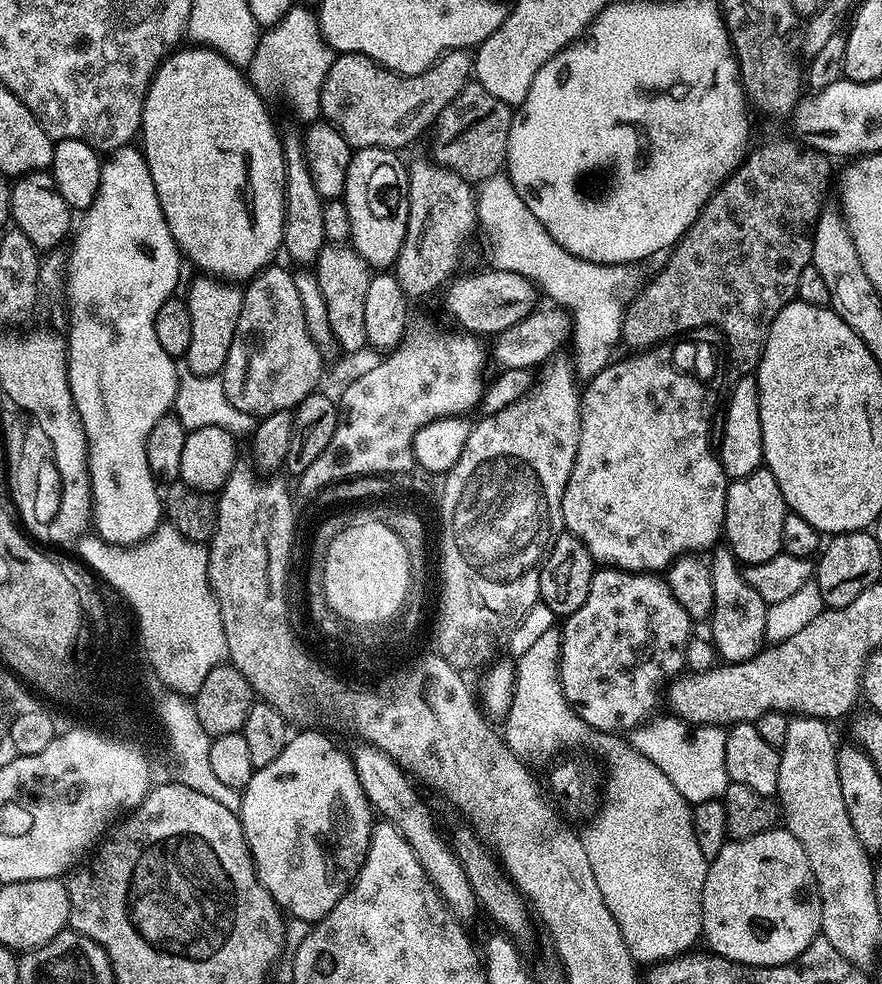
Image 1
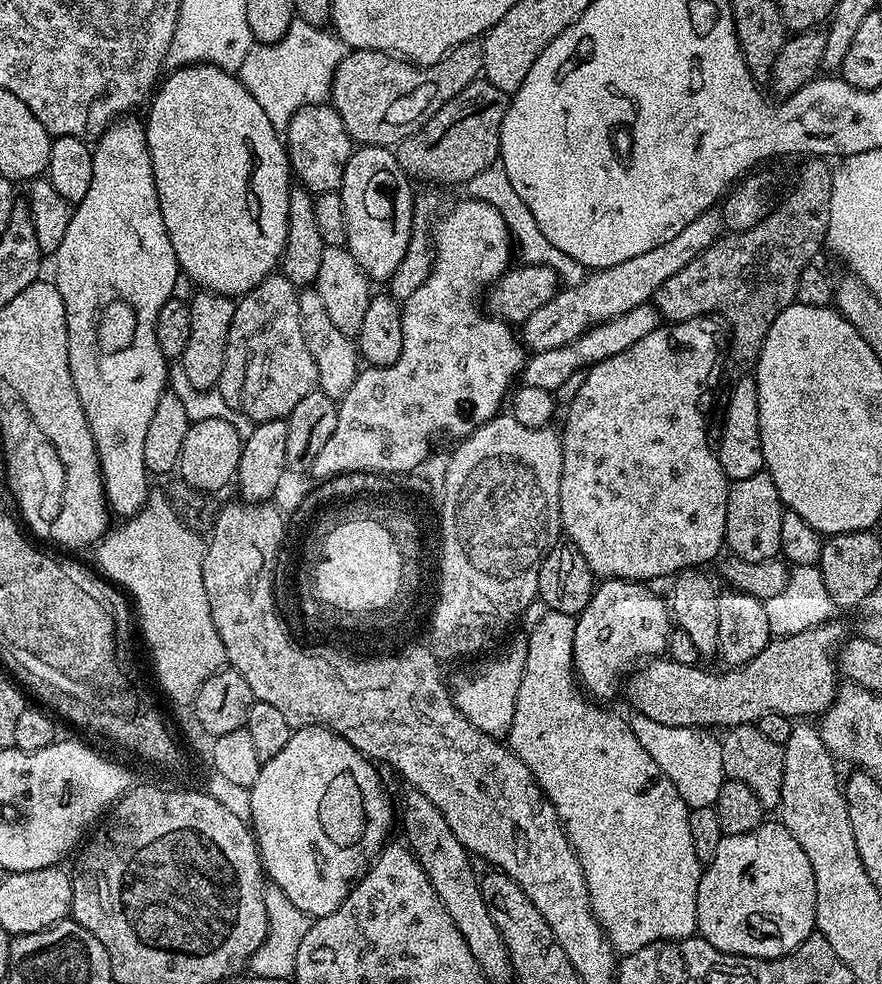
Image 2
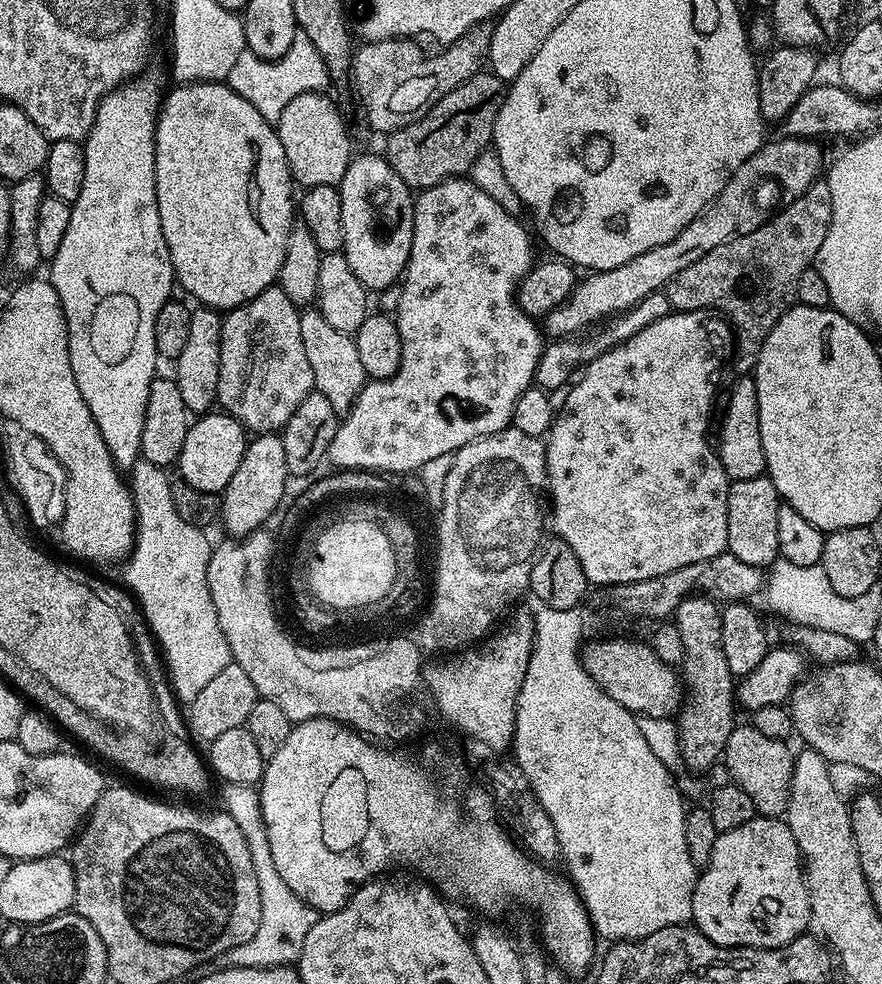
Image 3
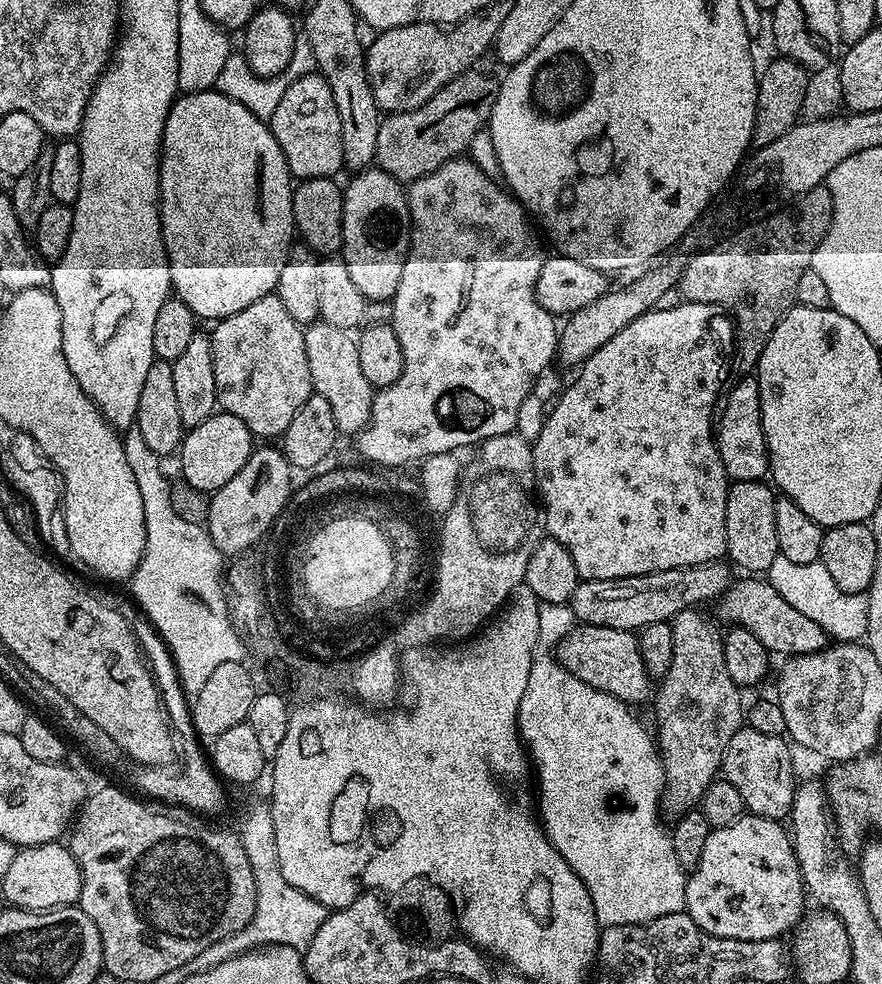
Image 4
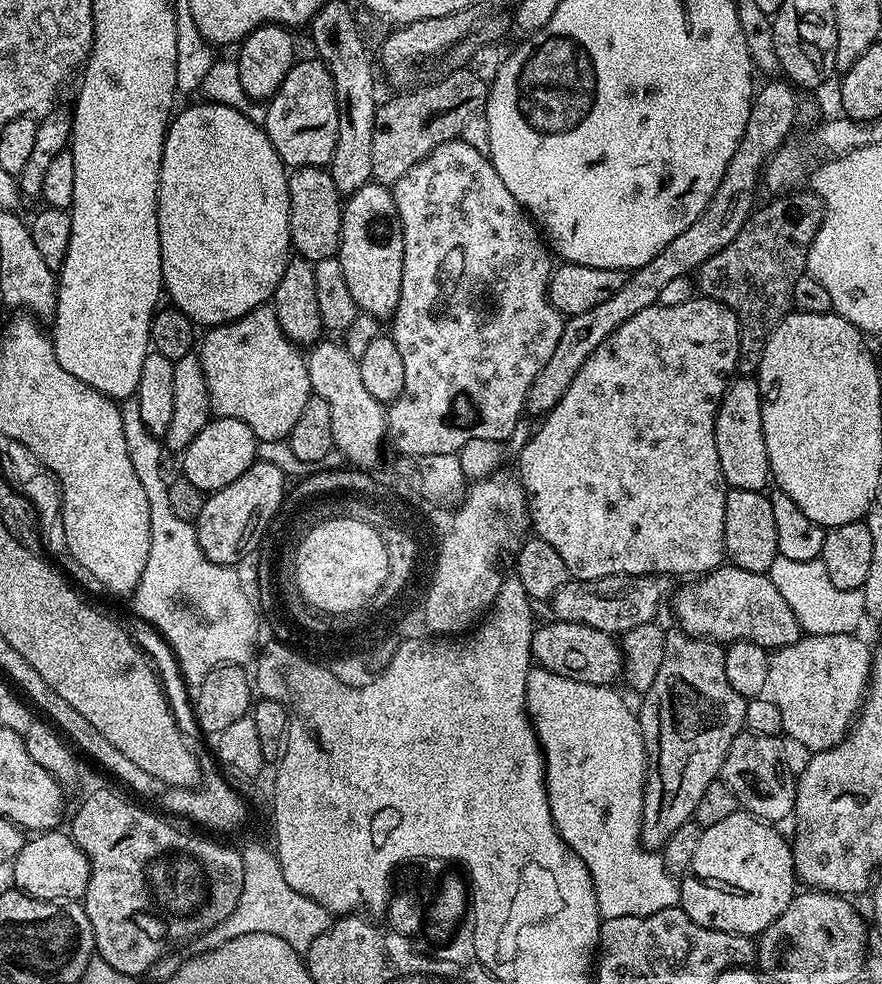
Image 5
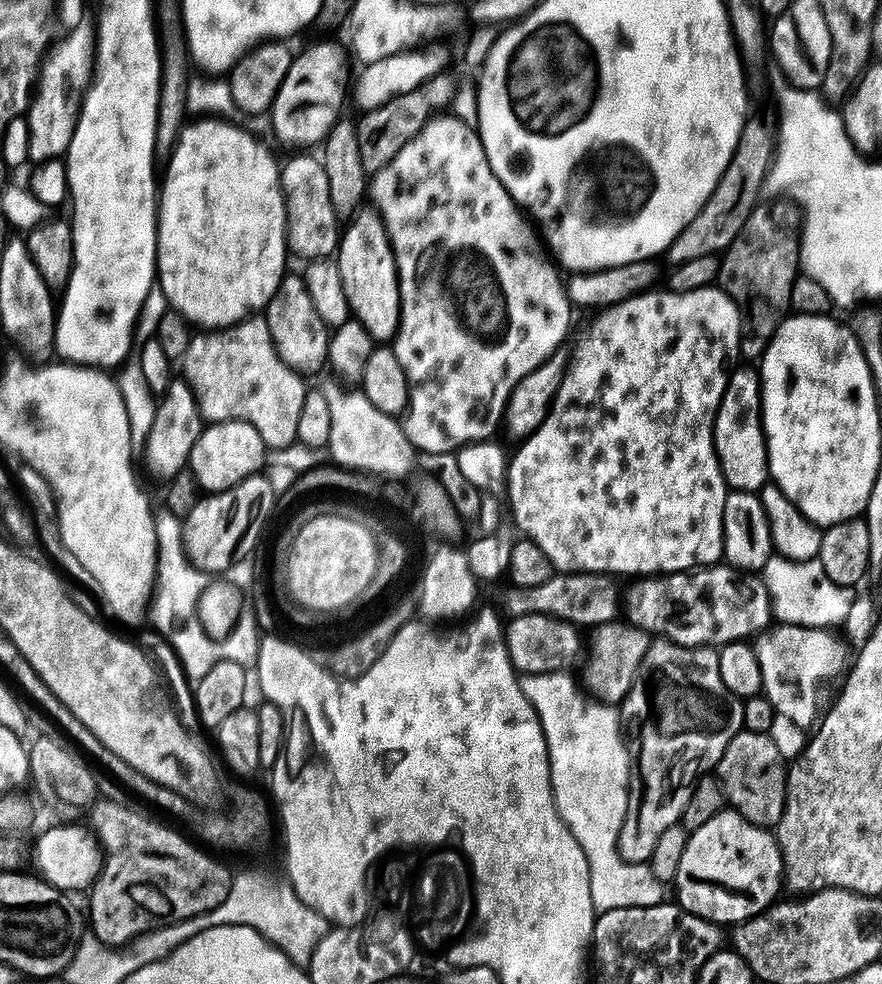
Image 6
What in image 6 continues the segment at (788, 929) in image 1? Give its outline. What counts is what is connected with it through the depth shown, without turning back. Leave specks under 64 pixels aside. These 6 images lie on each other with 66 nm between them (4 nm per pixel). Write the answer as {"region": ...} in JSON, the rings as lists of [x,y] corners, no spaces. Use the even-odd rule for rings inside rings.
{"region":[[[721,810],[714,814],[714,818],[710,818],[710,822],[702,822],[702,826],[691,829],[686,850],[682,850],[682,862],[678,862],[674,900],[691,916],[698,916],[717,926],[731,926],[767,913],[780,888],[782,892],[783,884],[784,855],[780,853],[780,843],[776,841],[775,835],[767,828],[751,824],[738,811]]]}

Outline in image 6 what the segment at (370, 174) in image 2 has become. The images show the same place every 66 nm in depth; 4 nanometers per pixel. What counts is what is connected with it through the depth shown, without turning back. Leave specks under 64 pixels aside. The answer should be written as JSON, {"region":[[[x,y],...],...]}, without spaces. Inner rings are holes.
{"region":[[[361,207],[360,211],[347,221],[334,259],[342,274],[342,288],[346,290],[351,315],[360,321],[373,341],[391,341],[396,331],[400,329],[400,274],[396,269],[396,255],[392,249],[392,240],[388,237],[388,228],[375,207]]]}

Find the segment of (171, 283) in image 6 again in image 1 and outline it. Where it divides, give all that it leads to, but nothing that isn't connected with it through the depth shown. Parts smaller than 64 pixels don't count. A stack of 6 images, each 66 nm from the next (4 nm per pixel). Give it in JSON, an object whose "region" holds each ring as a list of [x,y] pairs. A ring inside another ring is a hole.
{"region":[[[181,47],[164,59],[148,84],[148,93],[144,96],[144,113],[140,123],[142,140],[144,136],[144,144],[142,143],[144,160],[150,166],[150,174],[154,178],[154,190],[158,190],[158,202],[162,206],[166,226],[170,226],[170,234],[181,253],[187,259],[189,256],[200,267],[201,273],[215,276],[225,282],[247,282],[275,261],[272,259],[275,258],[276,252],[278,256],[284,242],[284,165],[286,161],[282,136],[281,133],[276,133],[276,128],[272,125],[272,116],[268,113],[267,106],[269,105],[266,100],[256,92],[255,87],[241,69],[212,48],[187,47]]]}

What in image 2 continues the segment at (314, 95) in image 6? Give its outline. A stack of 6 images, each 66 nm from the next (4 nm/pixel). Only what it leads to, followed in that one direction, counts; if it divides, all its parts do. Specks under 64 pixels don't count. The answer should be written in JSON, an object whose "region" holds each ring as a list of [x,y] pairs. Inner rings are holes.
{"region":[[[331,103],[307,105],[299,109],[286,131],[286,151],[288,163],[301,185],[313,194],[340,192],[346,184],[344,167],[354,151],[354,141],[349,136],[342,118]]]}

